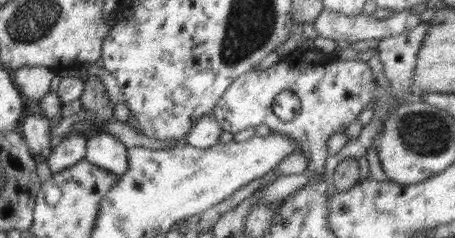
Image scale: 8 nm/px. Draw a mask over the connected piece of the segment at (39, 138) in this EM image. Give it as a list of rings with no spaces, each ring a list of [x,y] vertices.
[[[41,115],[24,116],[20,122],[19,132],[26,141],[34,160],[40,156],[51,155],[53,141],[51,139],[51,129],[54,122]]]

